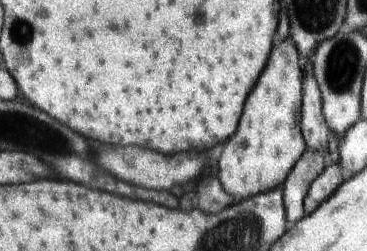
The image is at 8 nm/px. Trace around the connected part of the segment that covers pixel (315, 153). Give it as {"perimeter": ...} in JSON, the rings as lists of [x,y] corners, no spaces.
{"perimeter":[[[306,148],[297,160],[287,179],[282,184],[286,220],[296,222],[302,218],[303,202],[310,183],[320,174],[327,165],[328,150],[312,150]]]}

